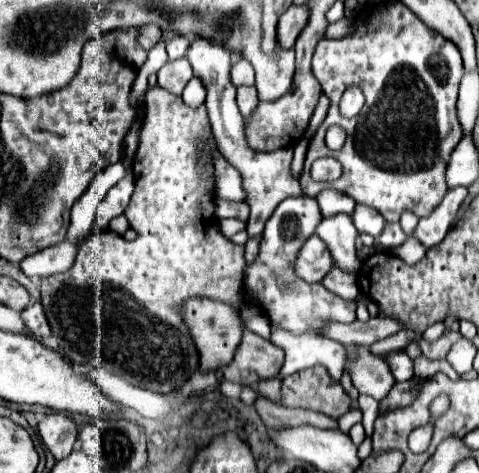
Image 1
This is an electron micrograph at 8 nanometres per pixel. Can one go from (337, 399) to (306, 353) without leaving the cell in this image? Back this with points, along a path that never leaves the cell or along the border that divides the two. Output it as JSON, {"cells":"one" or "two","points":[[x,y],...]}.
{"cells":"two","points":[[282,379],[295,372],[319,365],[327,369],[332,383],[340,383]]}

